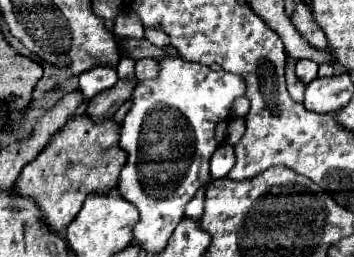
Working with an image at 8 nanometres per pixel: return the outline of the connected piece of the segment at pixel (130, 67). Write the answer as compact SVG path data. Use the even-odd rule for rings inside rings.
M120 54L120 62L118 62L118 66L116 66L116 70L118 70L118 76L120 78L134 78L134 64L136 64L136 60L134 58L128 58L128 56L124 56L124 54Z

